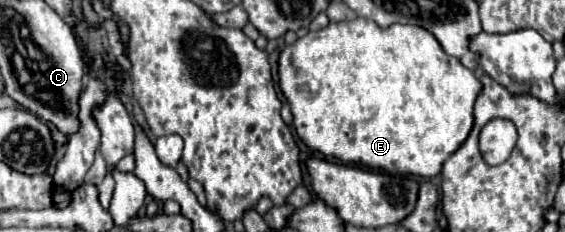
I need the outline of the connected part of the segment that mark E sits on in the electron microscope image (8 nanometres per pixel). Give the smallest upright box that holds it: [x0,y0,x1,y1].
[279,17,481,177]

